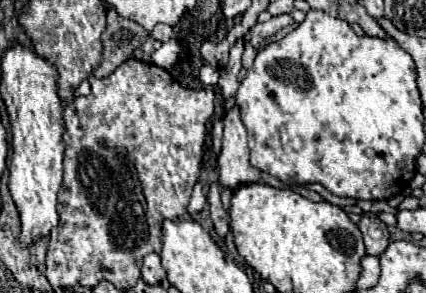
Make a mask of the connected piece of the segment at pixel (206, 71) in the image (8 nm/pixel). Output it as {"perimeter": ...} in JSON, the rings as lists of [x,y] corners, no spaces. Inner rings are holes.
{"perimeter":[[[203,64],[199,68],[199,80],[203,84],[207,84],[207,86],[215,86],[217,80],[219,80],[219,70],[213,68],[213,66],[209,66],[209,64]]]}

